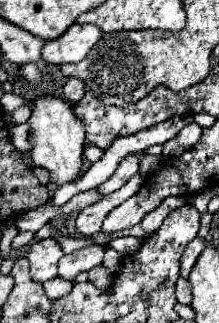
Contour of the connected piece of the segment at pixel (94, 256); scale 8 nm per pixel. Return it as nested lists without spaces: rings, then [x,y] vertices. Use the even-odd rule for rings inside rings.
[[[91,244],[71,254],[64,255],[59,260],[59,276],[63,280],[73,282],[79,272],[85,272],[85,270],[91,270],[95,266],[101,266],[103,250],[105,248],[102,245]]]

